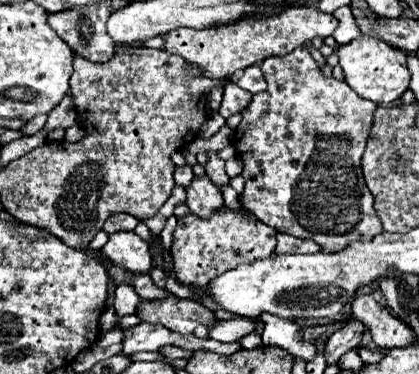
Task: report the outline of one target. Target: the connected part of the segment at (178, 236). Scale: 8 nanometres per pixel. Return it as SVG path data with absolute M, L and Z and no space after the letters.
M223 206L223 210L217 210L215 214L211 214L211 218L199 218L197 214L189 212L187 216L177 220L177 228L173 232L171 256L175 276L183 286L191 286L203 294L209 280L223 274L225 270L271 256L277 244L275 236L277 230L271 230L271 226L259 222L247 210L245 214L239 214Z

